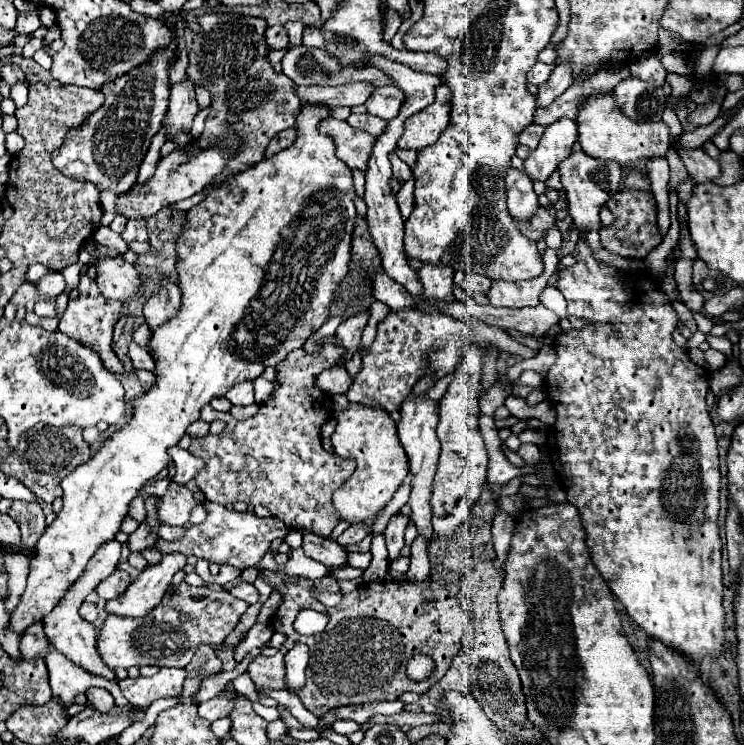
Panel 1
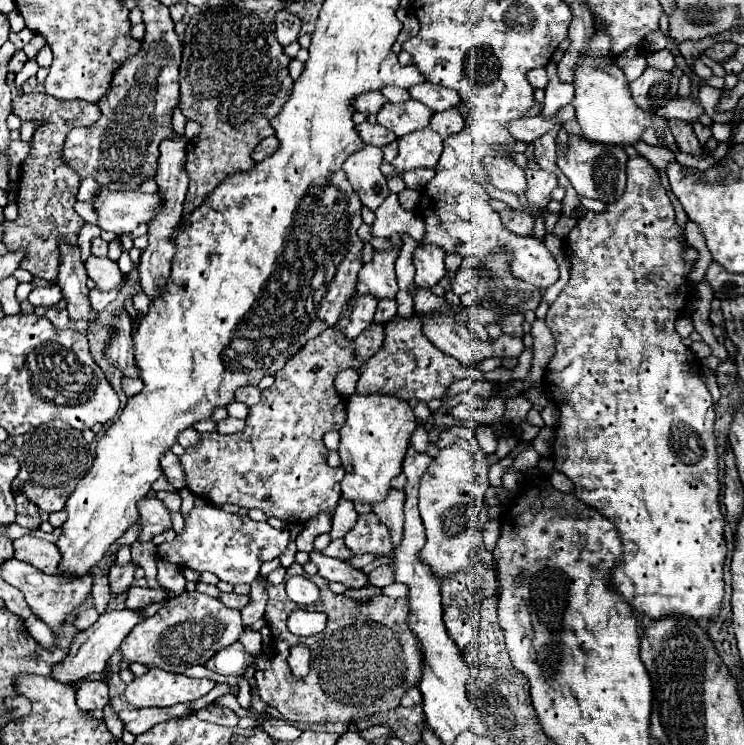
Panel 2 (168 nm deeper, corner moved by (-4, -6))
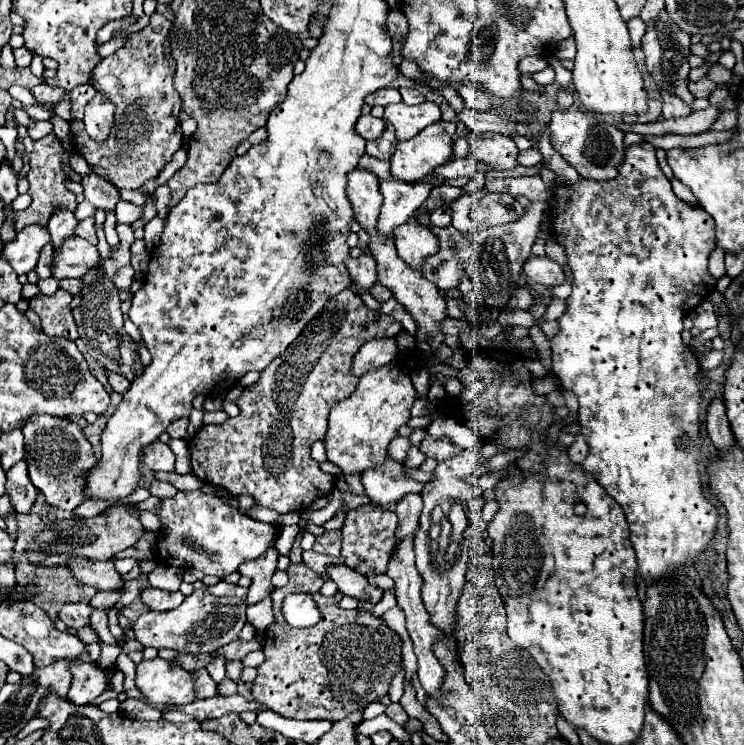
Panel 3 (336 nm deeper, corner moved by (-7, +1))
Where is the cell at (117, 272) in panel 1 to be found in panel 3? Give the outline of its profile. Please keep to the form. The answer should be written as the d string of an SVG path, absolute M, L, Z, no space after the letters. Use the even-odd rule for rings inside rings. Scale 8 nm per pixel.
M68 237L58 251L52 253L52 277L70 279L84 277L88 269L100 263L98 249L80 237Z

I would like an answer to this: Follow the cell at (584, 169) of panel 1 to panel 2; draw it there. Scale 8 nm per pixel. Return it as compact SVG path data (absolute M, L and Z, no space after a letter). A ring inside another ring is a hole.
M581 136L569 138L569 150L565 156L557 158L557 166L573 184L577 196L595 198L605 204L617 202L625 192L625 164L627 152L623 148L605 148L605 144L591 144Z

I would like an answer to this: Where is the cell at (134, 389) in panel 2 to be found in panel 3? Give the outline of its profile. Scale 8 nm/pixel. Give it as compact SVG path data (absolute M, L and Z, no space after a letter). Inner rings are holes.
M108 373L108 385L112 387L112 391L116 391L120 395L130 387L130 383L124 381L124 377L118 375L118 373Z

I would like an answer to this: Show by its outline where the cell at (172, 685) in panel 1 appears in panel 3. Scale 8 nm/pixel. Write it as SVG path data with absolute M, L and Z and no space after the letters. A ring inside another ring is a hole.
M160 657L142 659L136 665L136 687L154 705L186 705L194 701L190 673Z

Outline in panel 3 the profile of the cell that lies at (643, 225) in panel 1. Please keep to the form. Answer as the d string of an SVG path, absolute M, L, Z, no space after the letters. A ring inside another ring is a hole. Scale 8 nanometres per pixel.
M638 143L630 145L624 155L624 165L620 165L620 173L612 181L588 181L578 179L576 185L560 185L554 193L554 199L558 203L558 209L550 213L552 229L556 241L564 247L568 265L574 273L574 289L568 301L568 311L560 319L560 333L552 339L552 373L562 381L562 389L574 391L580 401L580 425L582 435L588 441L588 457L580 463L584 471L588 471L604 489L608 495L612 495L620 507L626 513L628 525L630 525L630 541L636 551L638 559L638 573L642 577L658 579L664 573L670 573L672 569L686 569L692 565L690 557L696 557L706 549L706 545L712 541L718 521L718 511L712 507L712 503L702 495L700 475L698 475L698 461L700 461L700 389L696 381L696 373L700 371L696 355L682 343L682 319L684 319L684 307L698 307L702 299L716 287L716 279L708 273L708 257L716 249L716 235L714 235L714 221L702 207L692 207L678 199L670 187L668 177L658 167L654 147L650 143Z

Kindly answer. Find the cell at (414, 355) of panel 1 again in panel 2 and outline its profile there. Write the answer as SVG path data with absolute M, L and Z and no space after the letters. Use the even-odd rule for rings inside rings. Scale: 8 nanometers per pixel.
M413 314L409 318L395 316L385 324L385 344L381 346L375 356L371 356L359 368L359 394L387 394L409 400L439 400L447 394L449 386L455 380L470 378L472 380L485 380L483 373L475 368L465 368L458 360L441 352L423 332L421 316Z

